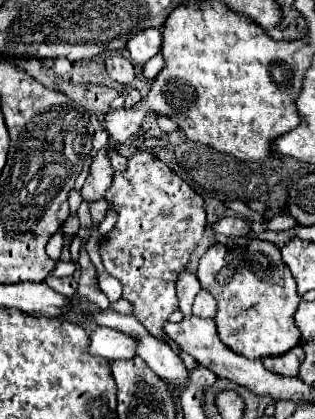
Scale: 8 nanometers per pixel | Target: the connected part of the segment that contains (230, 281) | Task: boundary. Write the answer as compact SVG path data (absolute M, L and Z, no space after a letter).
M251 238L217 242L199 260L197 276L201 286L217 300L215 324L219 340L235 354L257 360L281 356L299 344L299 330L293 322L299 294L277 246Z

